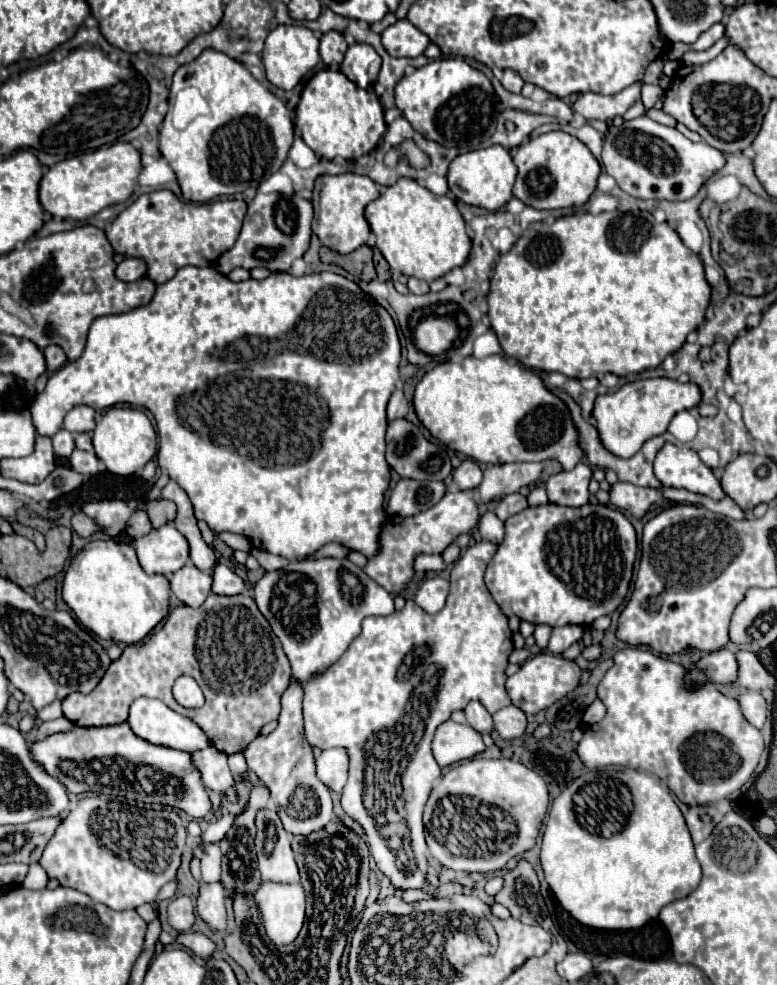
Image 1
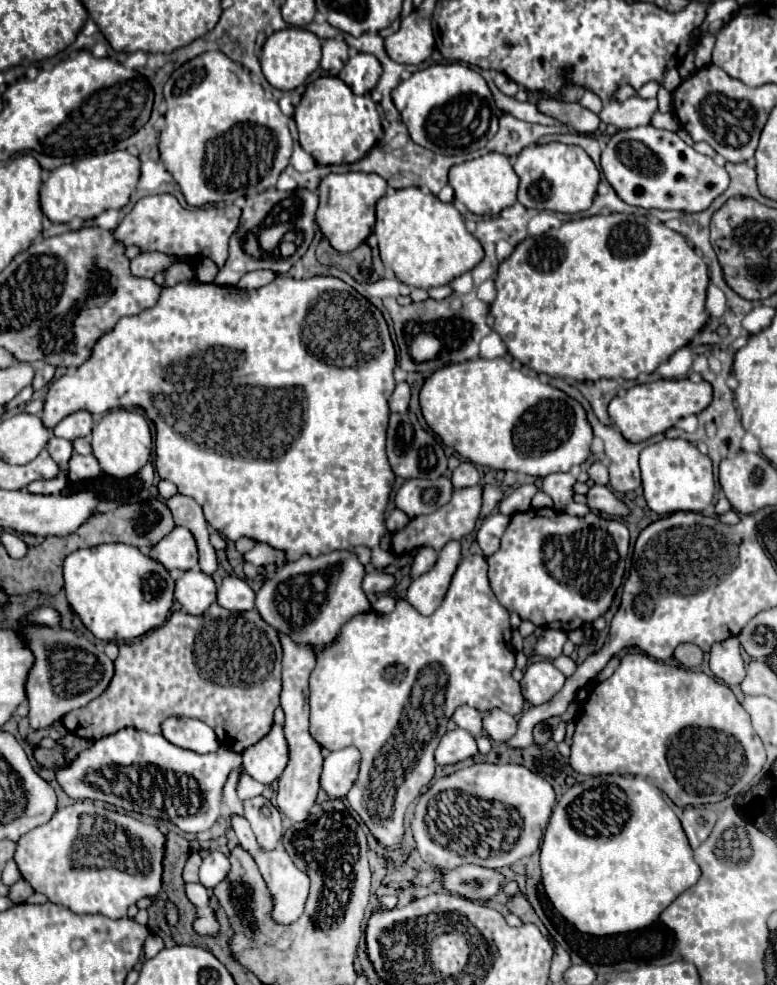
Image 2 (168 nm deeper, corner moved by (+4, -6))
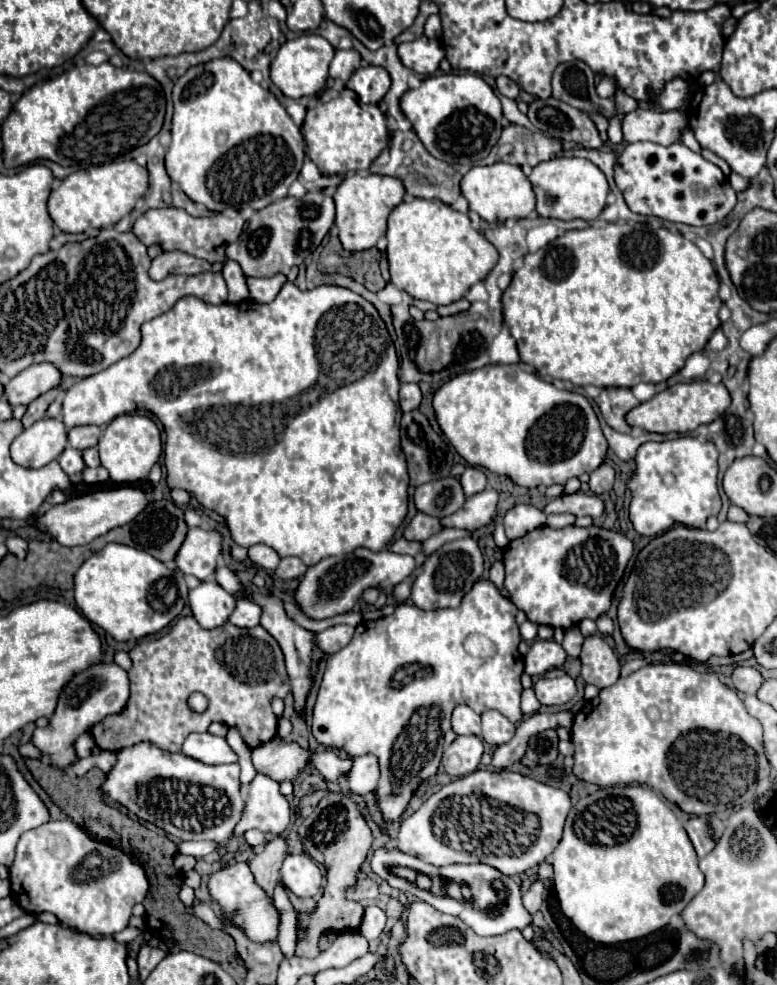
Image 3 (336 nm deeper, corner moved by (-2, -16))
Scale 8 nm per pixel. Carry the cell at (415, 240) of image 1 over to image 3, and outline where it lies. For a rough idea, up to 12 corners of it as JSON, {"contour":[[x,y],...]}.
{"contour":[[405,195],[387,226],[391,282],[451,304],[497,264],[467,214]]}

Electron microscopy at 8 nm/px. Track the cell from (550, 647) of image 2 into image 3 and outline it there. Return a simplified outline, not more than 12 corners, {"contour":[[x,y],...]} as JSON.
{"contour":[[535,640],[525,656],[525,672],[561,668],[567,654],[555,640]]}

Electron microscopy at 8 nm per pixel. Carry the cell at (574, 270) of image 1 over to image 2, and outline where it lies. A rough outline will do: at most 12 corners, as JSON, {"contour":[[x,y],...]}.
{"contour":[[589,216],[499,264],[493,330],[553,378],[635,380],[709,320],[663,222]]}

